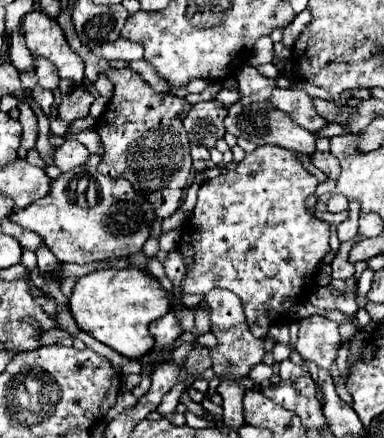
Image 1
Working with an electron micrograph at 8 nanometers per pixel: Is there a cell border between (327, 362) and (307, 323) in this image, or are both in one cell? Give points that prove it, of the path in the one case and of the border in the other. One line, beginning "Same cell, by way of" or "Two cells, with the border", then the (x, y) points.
Same cell, by way of (321, 362)

